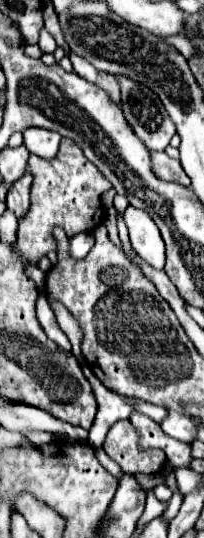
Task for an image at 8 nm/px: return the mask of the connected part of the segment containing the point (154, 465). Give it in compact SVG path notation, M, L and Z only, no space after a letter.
M129 420L115 422L107 434L107 454L123 472L129 474L155 474L165 464L165 452L157 448L139 448L139 434Z

